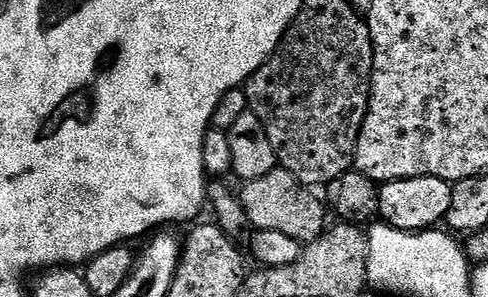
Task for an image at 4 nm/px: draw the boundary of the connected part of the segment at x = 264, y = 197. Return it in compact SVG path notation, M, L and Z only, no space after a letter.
M275 168L268 172L268 176L260 176L260 180L252 180L241 188L240 201L246 213L246 221L254 230L284 232L284 236L292 236L292 240L309 244L315 242L327 229L328 210L323 199L318 199L311 187L302 185L287 170Z

